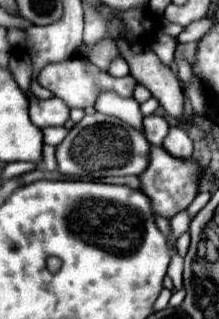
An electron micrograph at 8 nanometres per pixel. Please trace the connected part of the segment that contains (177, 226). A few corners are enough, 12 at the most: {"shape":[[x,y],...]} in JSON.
{"shape":[[184,210],[170,220],[172,236],[170,246],[176,238],[190,228],[192,216]]}

